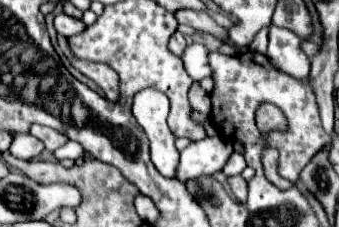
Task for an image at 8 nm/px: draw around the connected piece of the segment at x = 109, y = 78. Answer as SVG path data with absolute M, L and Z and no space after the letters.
M58 35L58 43L60 43L60 49L64 51L64 55L72 61L72 65L78 71L82 71L86 77L96 81L96 85L104 89L104 93L106 93L106 97L110 101L120 99L120 77L116 75L116 71L112 71L108 65L102 65L102 63L90 63L90 61L82 61L82 59L72 59L72 55L68 53L66 39L62 35Z

